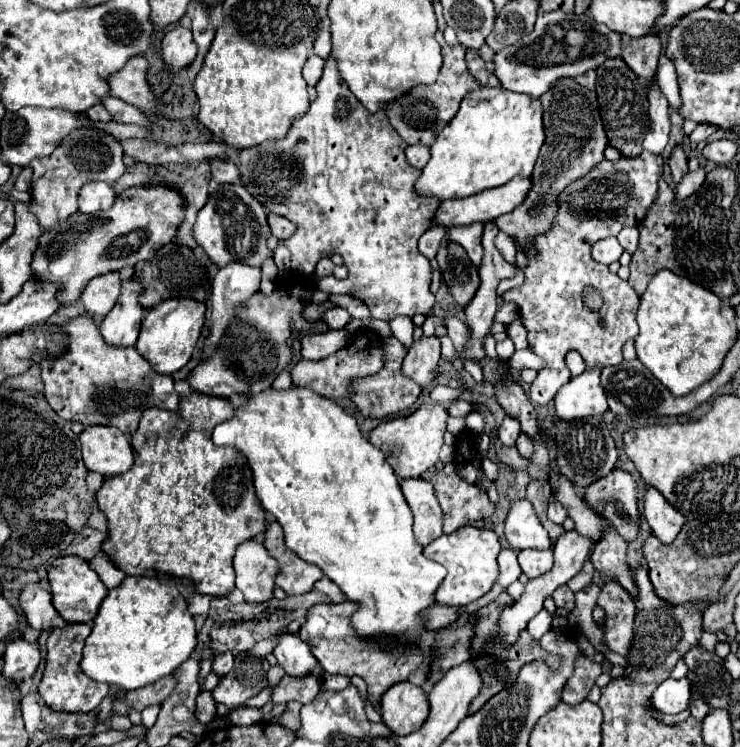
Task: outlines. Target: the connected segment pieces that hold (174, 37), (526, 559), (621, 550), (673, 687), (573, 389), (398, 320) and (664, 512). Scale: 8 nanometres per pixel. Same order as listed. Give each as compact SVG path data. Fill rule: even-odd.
M177 25L163 37L163 49L161 49L163 61L173 69L181 69L185 65L191 65L191 61L197 55L197 45L193 41L193 35L187 27Z
M523 549L523 551L519 551L519 565L521 565L523 573L529 577L539 577L539 575L547 573L551 569L551 563L553 563L551 549L545 549L545 551Z
M611 523L603 529L601 539L595 545L595 551L591 553L593 567L609 577L615 577L633 597L639 595L639 589L635 585L633 573L627 565L627 541L621 539L621 535L615 531Z
M667 679L663 681L653 697L651 697L651 703L657 711L661 713L669 713L669 715L675 715L675 713L681 713L689 707L689 683L687 679Z
M599 369L583 371L569 379L555 395L555 415L561 421L573 421L577 417L591 417L607 411L607 397L599 383Z
M395 317L395 319L391 321L391 329L393 329L393 336L409 349L414 342L413 319L411 319L411 317Z
M655 487L645 489L643 517L647 519L651 531L663 543L671 543L675 539L675 533L679 533L679 527L683 527L685 523L685 517L679 511L675 511Z

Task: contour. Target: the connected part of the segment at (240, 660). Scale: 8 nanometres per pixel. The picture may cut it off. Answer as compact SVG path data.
M251 653L235 655L235 665L213 689L213 699L229 709L245 705L251 697L267 687L267 671L269 663L263 657Z

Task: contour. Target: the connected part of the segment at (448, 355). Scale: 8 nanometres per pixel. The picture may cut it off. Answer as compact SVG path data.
M439 337L439 341L441 341L441 359L443 361L455 361L457 359L457 351L455 351L451 339Z

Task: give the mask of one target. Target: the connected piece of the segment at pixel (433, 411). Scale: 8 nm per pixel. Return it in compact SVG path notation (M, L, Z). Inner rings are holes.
M423 403L415 413L407 417L397 417L379 423L371 431L369 441L381 451L385 451L385 457L399 479L419 477L427 469L435 467L435 463L439 461L439 451L443 447L443 437L447 433L447 419L449 419L449 411L445 407L435 403Z

